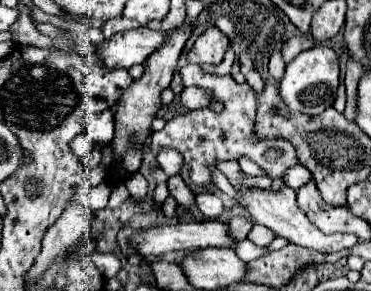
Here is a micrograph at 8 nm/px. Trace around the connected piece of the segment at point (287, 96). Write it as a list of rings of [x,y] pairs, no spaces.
[[[316,44],[314,48],[300,52],[292,62],[286,64],[286,72],[284,72],[282,80],[278,82],[278,94],[280,94],[282,102],[294,112],[300,112],[306,116],[322,114],[334,102],[338,78],[340,78],[338,56],[334,54],[332,48]]]

